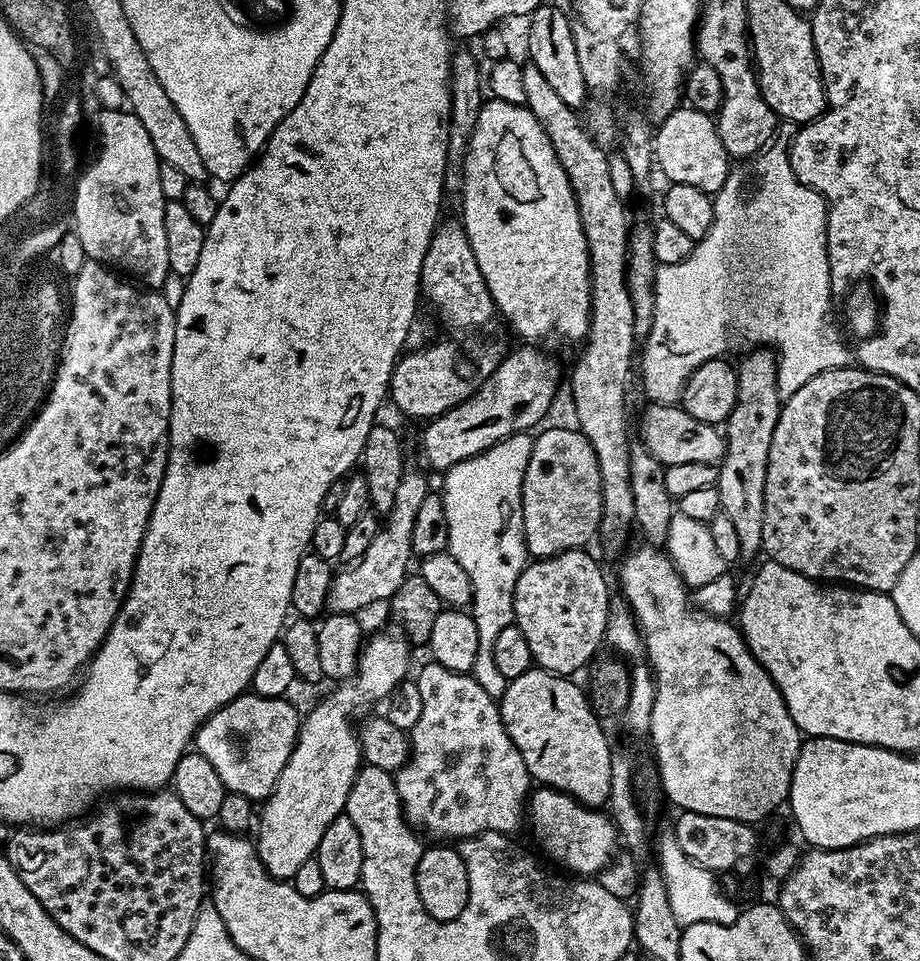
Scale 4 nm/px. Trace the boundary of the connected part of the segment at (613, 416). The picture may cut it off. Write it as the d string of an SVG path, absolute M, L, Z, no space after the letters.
M531 62L524 64L522 83L526 90L526 107L532 111L534 118L538 118L542 130L546 130L546 138L550 138L550 146L554 146L554 154L558 154L558 162L562 162L562 170L566 170L566 178L570 182L570 190L574 190L578 214L582 218L582 230L586 234L586 242L588 243L588 265L590 266L590 274L588 275L590 278L590 318L588 319L588 334L582 341L582 347L584 347L584 349L581 350L580 357L577 358L576 365L572 368L572 404L576 407L577 422L575 421L575 423L578 425L578 430L590 442L590 446L594 450L594 458L598 458L598 474L600 475L600 527L598 529L598 540L601 540L601 542L604 543L606 551L616 552L627 542L628 535L630 535L631 532L634 532L634 525L636 523L636 515L634 514L634 493L630 491L630 450L632 449L632 444L630 439L628 440L628 412L624 409L624 399L628 396L628 378L631 374L633 377L634 355L638 350L634 306L630 302L630 290L628 289L628 233L630 231L630 219L628 220L628 212L624 209L624 206L626 206L625 201L620 199L617 195L617 191L613 189L613 183L610 182L610 166L608 165L609 153L599 148L601 145L593 138L593 135L586 127L585 121L584 124L580 121L581 113L575 108L566 106L566 102L562 102L562 98L550 86L550 82L546 82L546 78L542 78L542 70L538 70L538 66L534 66Z

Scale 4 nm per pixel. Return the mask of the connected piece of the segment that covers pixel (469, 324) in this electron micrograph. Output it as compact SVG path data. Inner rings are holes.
M459 219L447 220L436 225L436 233L422 258L420 290L423 299L428 299L437 318L456 332L492 324L494 317L488 313L488 303L492 300L490 290L482 278L482 270L478 270L478 258L474 258L470 238Z

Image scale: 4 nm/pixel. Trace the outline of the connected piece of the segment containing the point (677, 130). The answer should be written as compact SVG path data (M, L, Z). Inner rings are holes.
M691 106L675 108L665 120L659 121L654 132L654 164L666 174L670 184L694 186L709 194L722 190L722 186L728 181L730 171L730 157L722 146L722 138L718 138L715 119L709 113L699 112L697 108Z

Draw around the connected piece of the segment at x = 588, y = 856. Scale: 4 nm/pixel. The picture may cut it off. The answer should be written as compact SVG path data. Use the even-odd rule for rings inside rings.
M537 787L526 805L526 820L532 823L532 836L548 856L569 868L572 874L592 878L604 871L617 855L618 833L611 815L580 804L556 788ZM572 871L572 872L571 872Z

